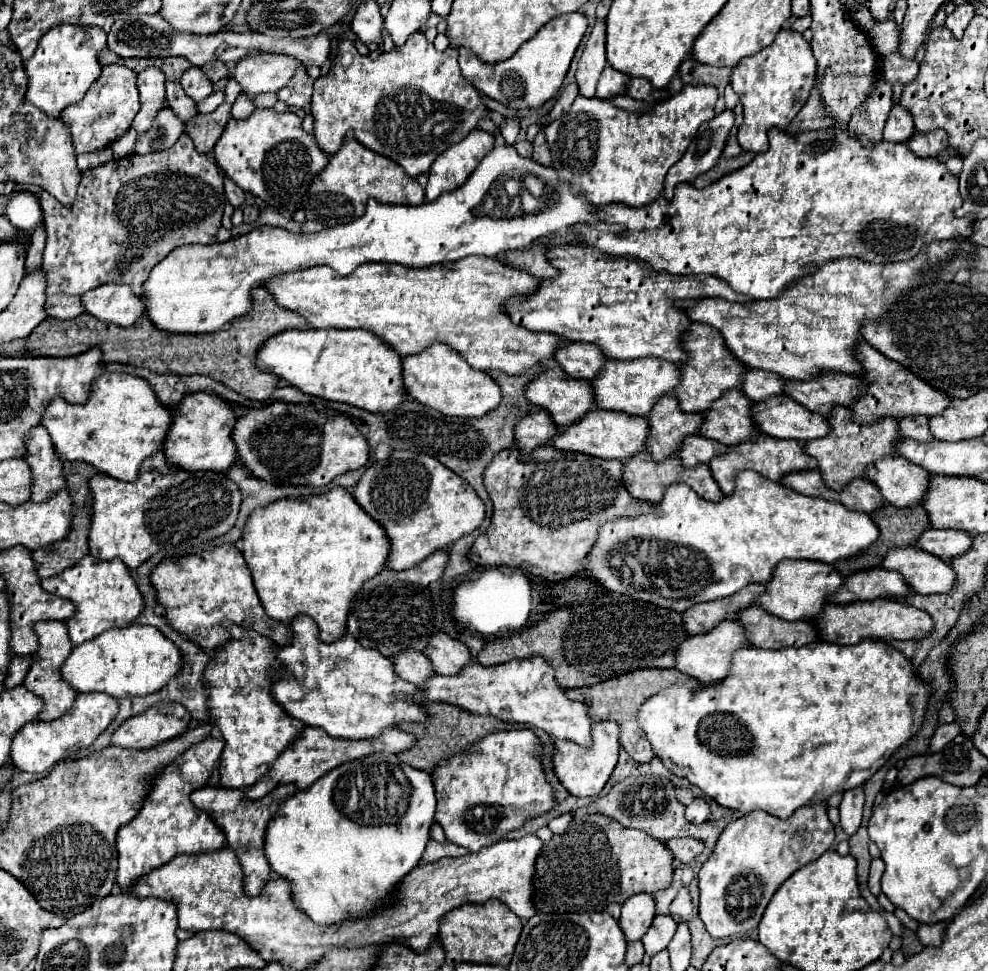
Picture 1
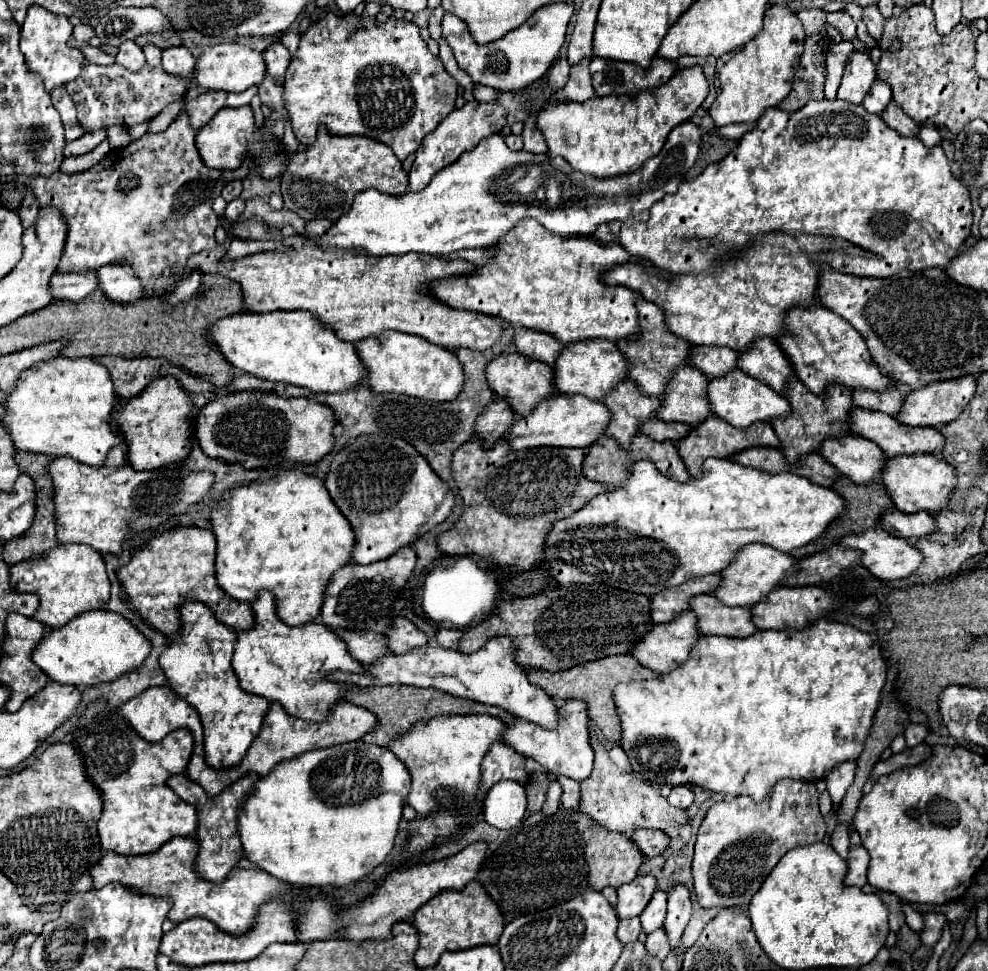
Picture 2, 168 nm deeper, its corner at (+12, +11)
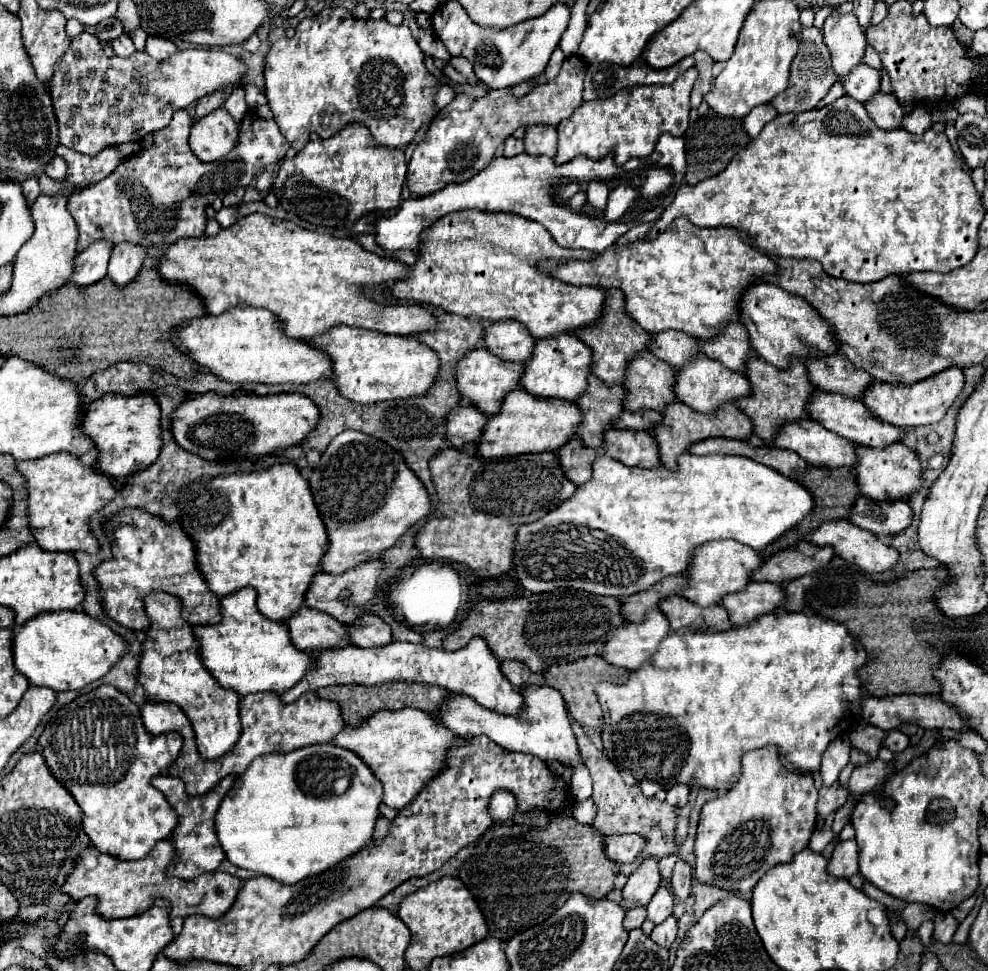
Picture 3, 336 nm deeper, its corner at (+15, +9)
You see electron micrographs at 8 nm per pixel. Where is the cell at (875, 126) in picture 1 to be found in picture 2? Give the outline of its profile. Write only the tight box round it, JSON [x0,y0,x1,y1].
[837,50,875,104]

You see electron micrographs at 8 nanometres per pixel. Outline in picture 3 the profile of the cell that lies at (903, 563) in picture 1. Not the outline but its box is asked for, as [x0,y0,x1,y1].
[804,520,898,574]

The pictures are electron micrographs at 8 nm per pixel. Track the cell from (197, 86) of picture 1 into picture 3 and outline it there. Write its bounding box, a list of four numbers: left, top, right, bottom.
[144,36,178,60]

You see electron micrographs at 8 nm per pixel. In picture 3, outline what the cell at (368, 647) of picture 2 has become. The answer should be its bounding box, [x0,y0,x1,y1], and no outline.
[284,606,348,652]

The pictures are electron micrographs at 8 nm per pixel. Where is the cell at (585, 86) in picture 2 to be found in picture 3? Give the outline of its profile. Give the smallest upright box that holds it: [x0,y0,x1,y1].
[406,56,586,196]

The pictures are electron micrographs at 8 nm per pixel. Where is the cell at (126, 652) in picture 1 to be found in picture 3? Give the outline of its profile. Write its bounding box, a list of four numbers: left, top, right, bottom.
[12,610,124,692]

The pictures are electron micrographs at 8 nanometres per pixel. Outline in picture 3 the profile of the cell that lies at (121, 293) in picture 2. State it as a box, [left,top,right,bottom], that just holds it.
[108,242,148,286]

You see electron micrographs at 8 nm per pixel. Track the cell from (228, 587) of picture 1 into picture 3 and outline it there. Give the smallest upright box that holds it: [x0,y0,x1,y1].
[94,508,220,630]

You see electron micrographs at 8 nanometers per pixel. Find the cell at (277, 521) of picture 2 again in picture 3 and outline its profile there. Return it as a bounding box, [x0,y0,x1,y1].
[174,464,328,622]

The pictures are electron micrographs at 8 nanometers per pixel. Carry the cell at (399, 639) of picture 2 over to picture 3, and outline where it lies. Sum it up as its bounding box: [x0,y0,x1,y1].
[346,614,392,648]

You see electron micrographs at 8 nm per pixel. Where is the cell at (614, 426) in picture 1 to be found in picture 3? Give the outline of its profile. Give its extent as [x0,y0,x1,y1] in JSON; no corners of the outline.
[476,390,580,458]

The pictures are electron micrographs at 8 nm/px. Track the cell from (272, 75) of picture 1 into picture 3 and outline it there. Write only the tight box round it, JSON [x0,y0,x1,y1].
[48,32,246,156]

